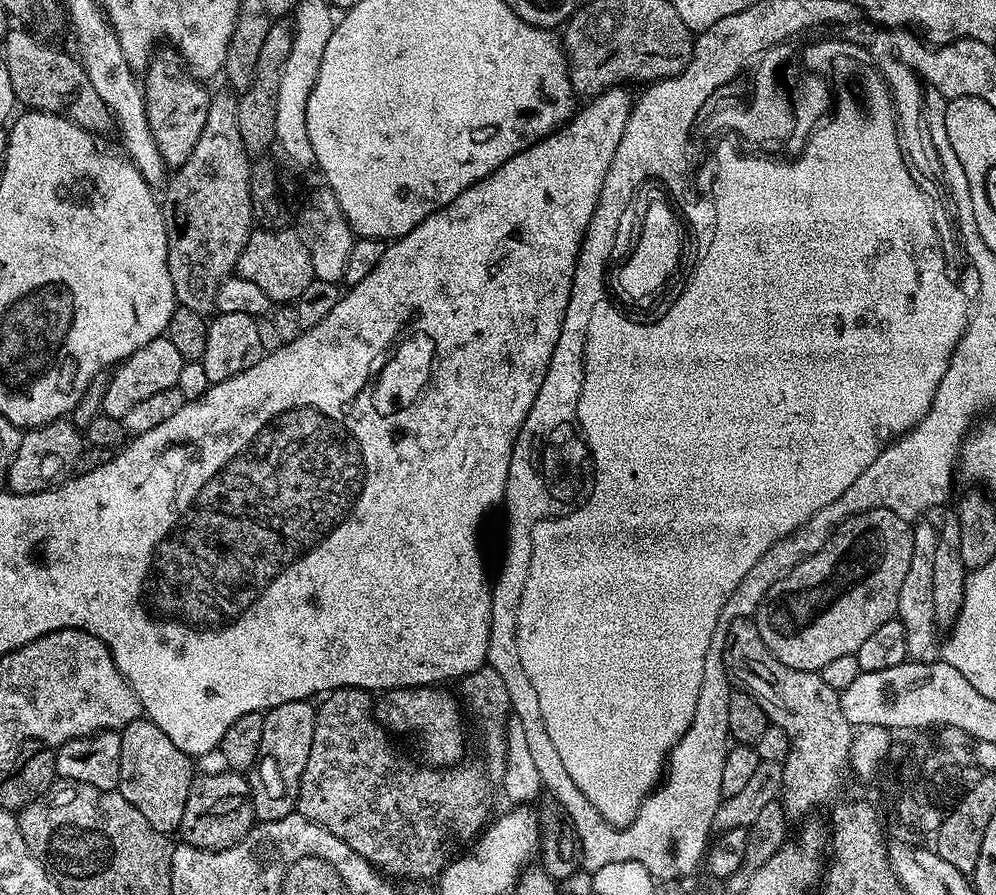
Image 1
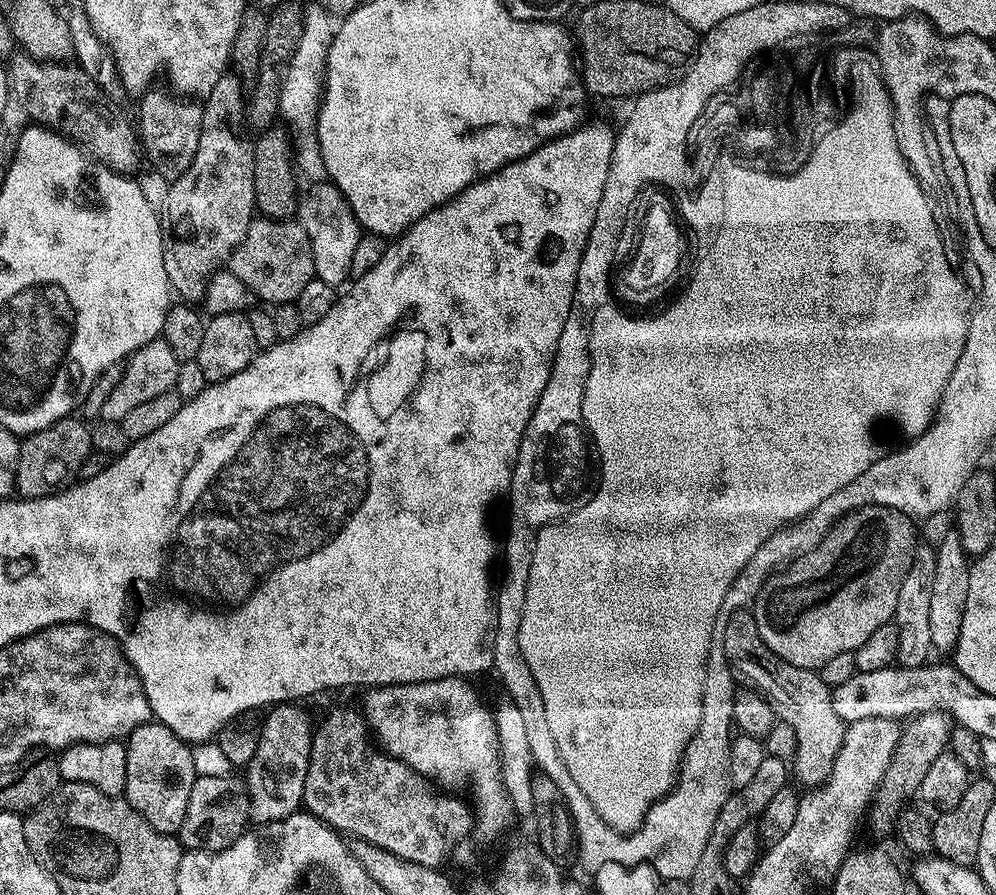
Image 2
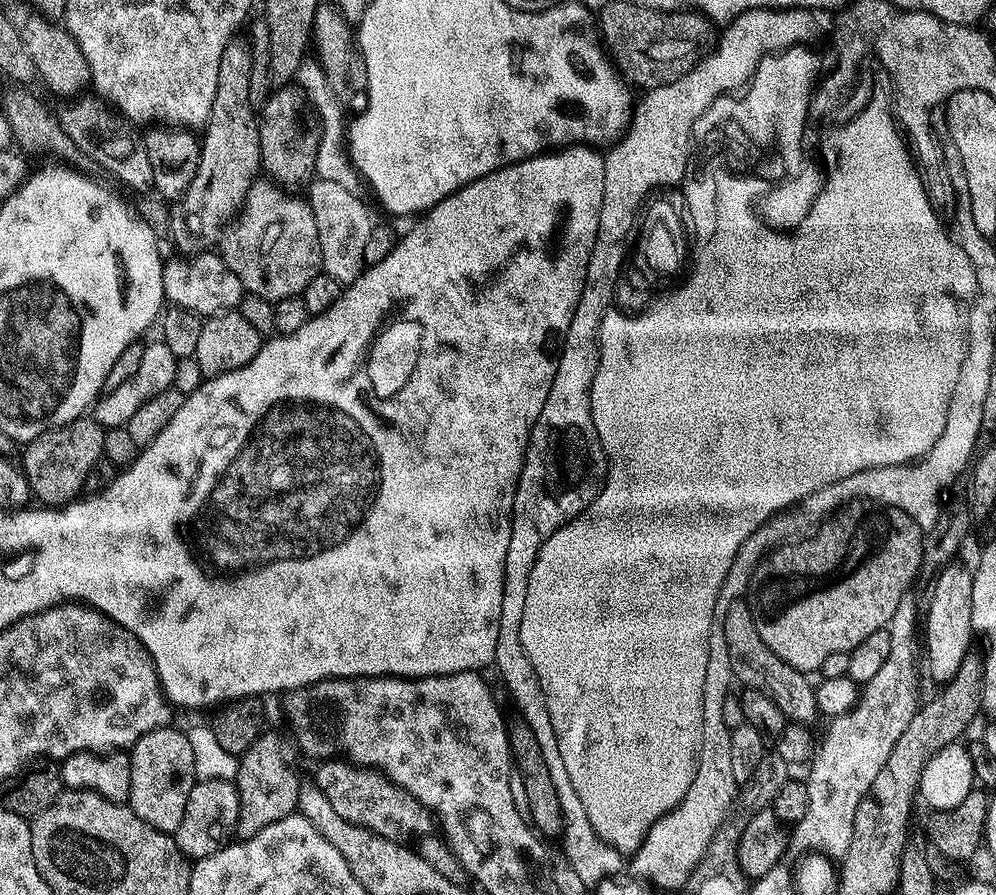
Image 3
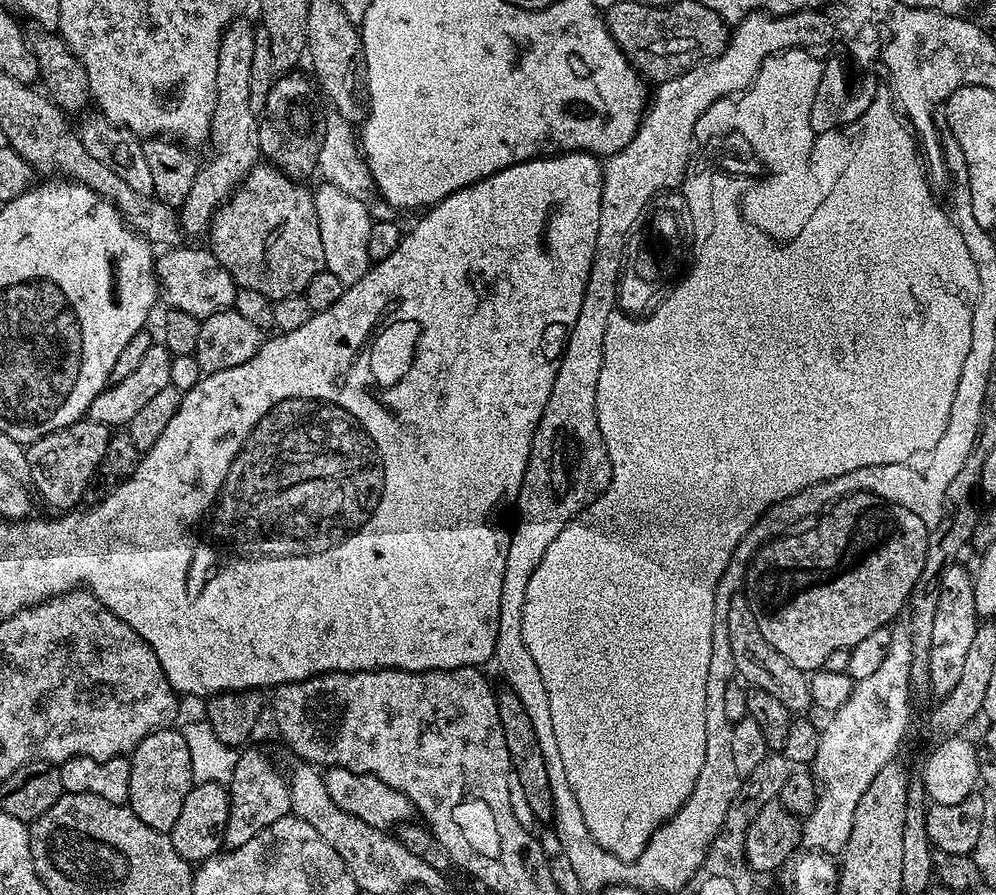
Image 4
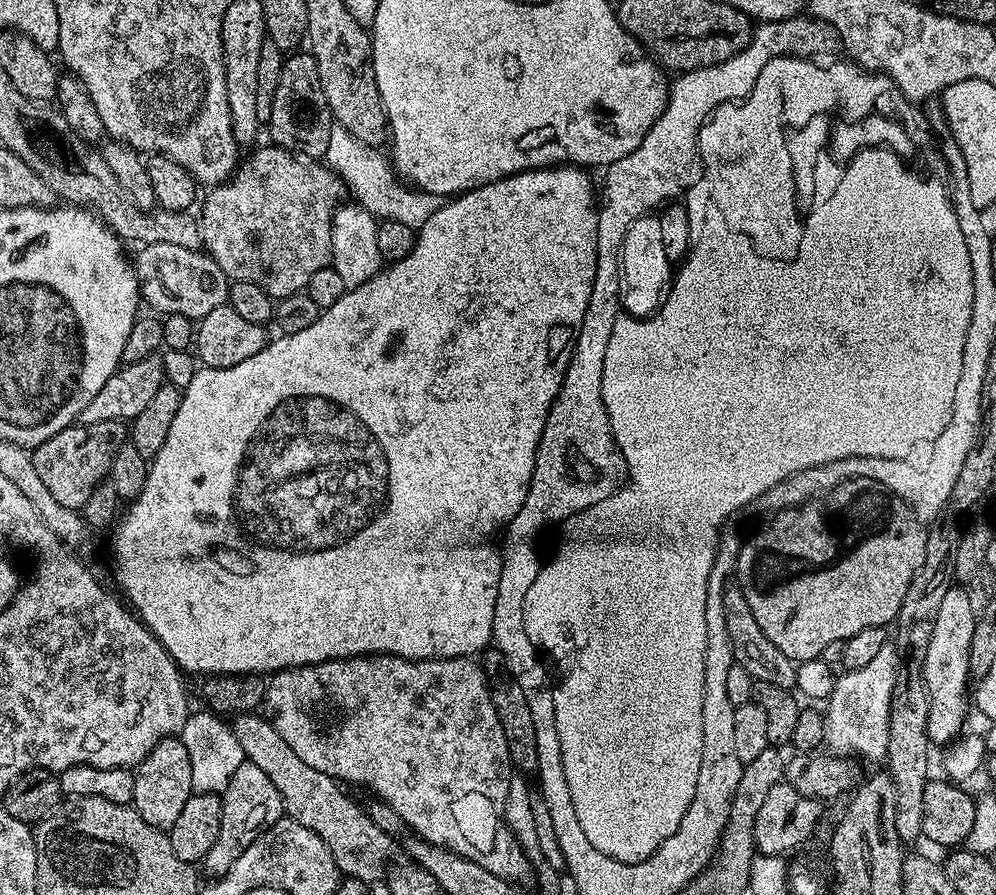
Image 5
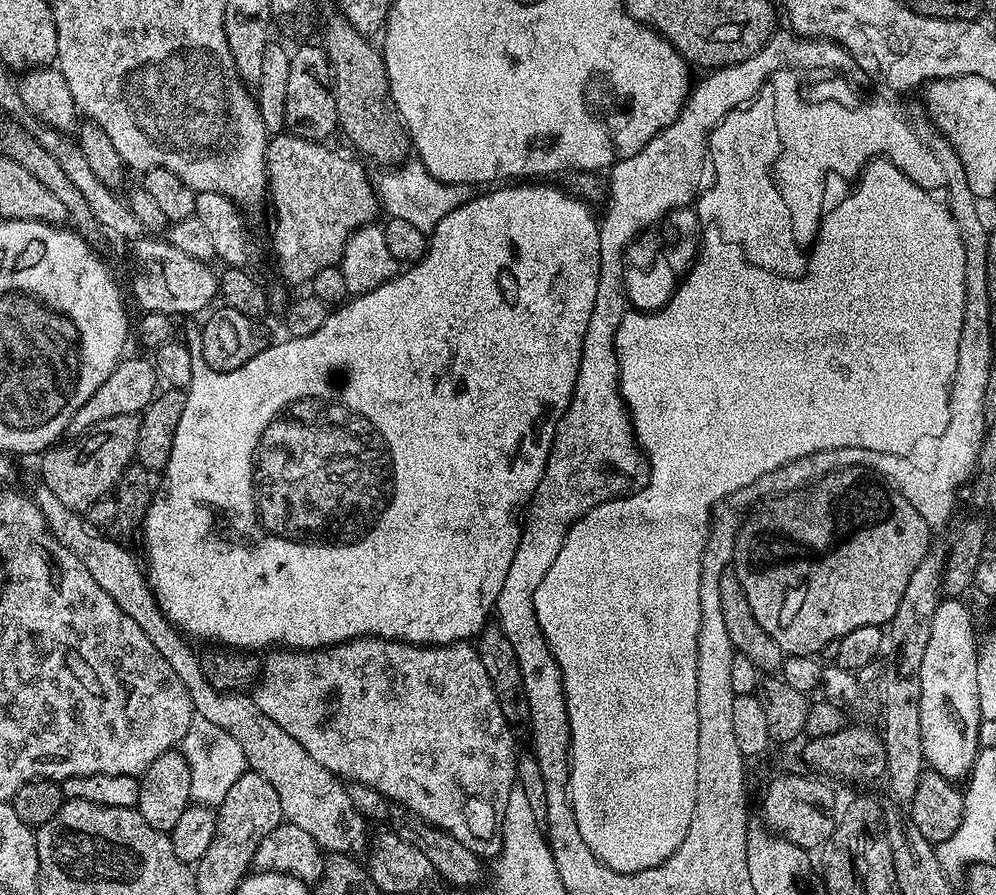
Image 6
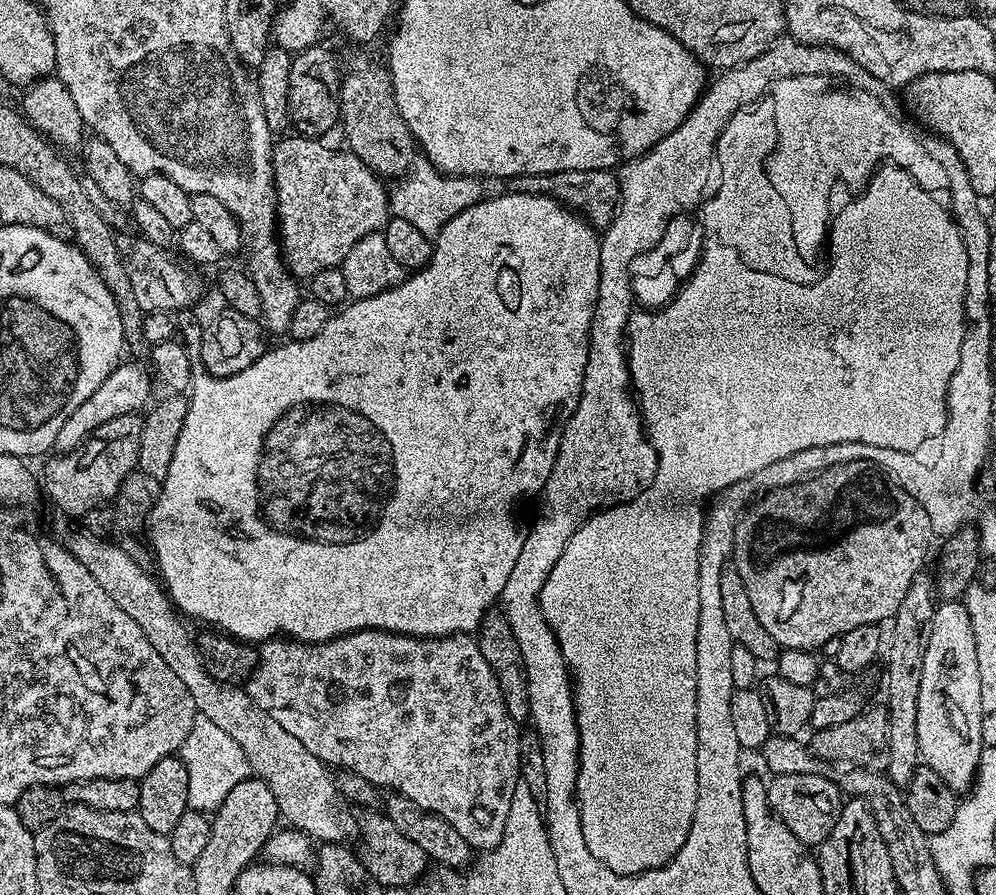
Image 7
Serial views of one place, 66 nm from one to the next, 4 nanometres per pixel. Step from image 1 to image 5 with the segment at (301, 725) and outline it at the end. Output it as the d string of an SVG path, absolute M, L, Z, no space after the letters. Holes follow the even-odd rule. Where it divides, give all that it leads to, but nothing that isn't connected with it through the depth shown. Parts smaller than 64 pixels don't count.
M247 762L240 764L238 770L234 770L234 778L230 778L230 782L223 790L222 826L218 834L218 842L214 842L214 846L204 857L202 868L209 872L207 874L209 877L224 876L226 870L230 870L230 866L234 866L234 862L242 854L242 850L246 850L246 846L250 846L250 842L254 842L284 815L284 803L278 794L278 786L274 786L274 782L270 782L270 778L266 778L266 774L259 766Z

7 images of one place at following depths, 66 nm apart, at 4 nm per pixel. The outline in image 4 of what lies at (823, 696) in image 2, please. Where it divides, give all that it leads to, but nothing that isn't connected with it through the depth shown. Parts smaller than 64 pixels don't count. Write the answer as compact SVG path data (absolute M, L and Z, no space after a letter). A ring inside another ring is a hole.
M737 594L730 598L726 631L730 633L730 651L734 653L734 666L741 681L749 680L747 683L751 687L774 694L774 698L778 698L778 702L782 702L782 706L786 706L793 714L807 713L804 711L813 707L809 677L798 670L798 666L786 662L786 658L782 658L782 654L778 654L778 650L774 650L774 646L770 646L770 642L762 638L762 630L758 630L758 622L747 595Z

